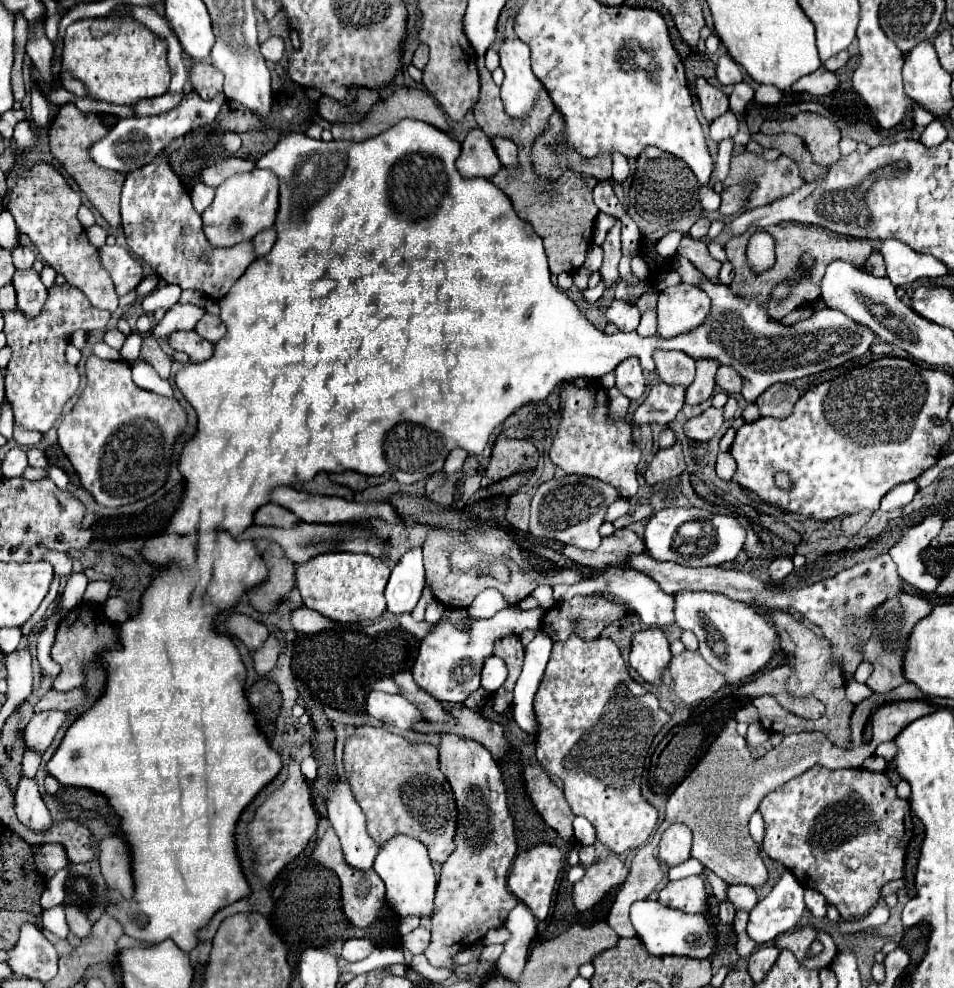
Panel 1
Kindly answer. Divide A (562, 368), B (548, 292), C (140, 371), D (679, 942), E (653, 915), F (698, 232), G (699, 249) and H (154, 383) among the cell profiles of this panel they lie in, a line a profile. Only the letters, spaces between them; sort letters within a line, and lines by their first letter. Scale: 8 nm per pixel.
A B
C H
D E
F
G

